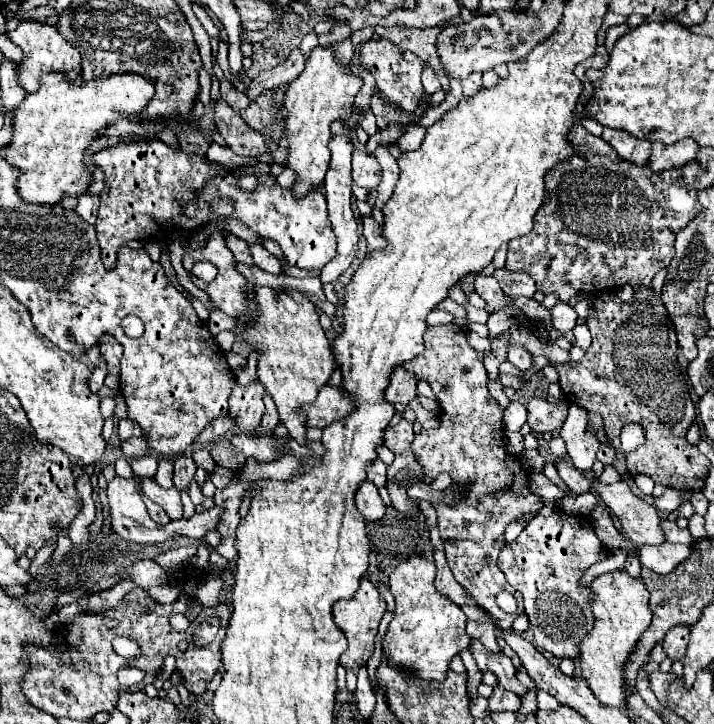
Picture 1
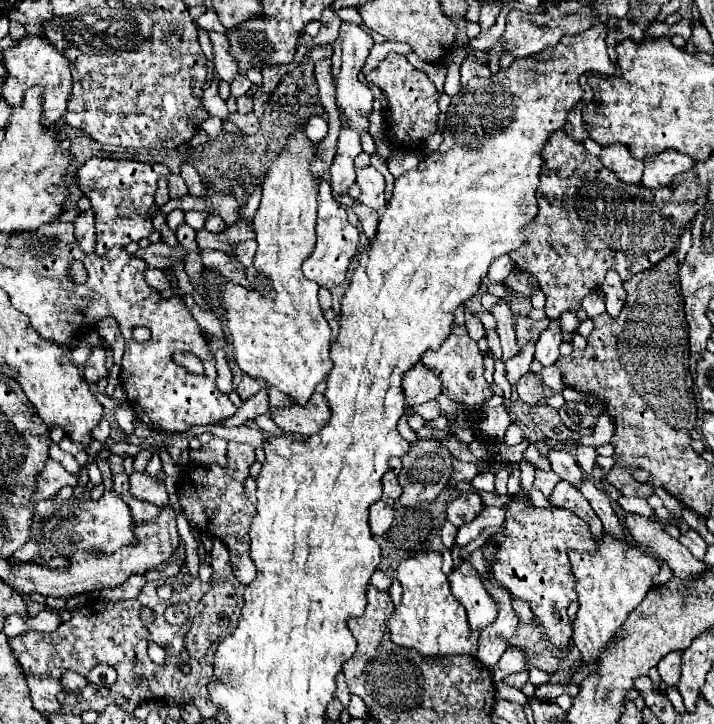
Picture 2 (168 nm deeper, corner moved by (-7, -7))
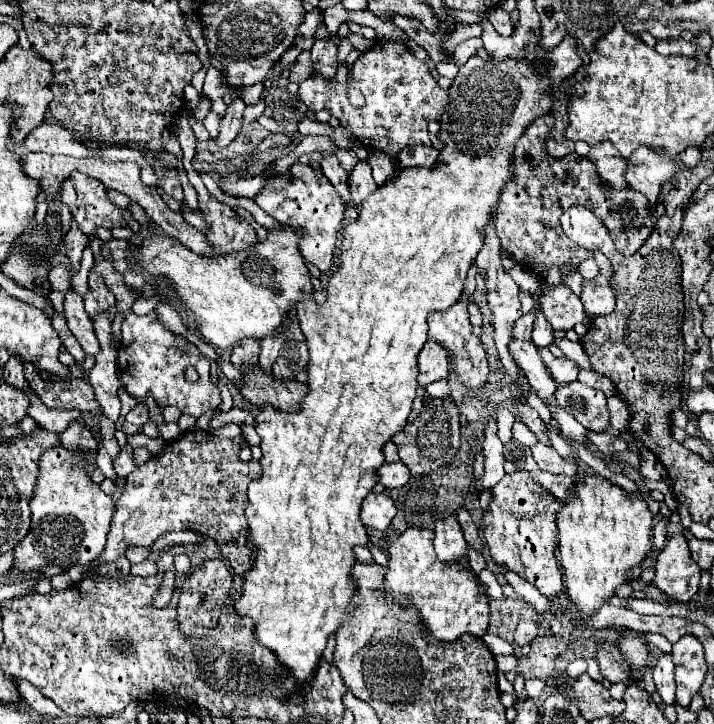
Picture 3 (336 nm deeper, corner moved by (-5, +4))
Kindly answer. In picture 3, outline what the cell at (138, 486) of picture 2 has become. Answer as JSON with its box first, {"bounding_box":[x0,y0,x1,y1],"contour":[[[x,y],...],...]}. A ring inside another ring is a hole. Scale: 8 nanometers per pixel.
{"bounding_box":[115,445,135,477],"contour":[[[125,445],[119,451],[119,457],[115,459],[115,471],[117,471],[117,475],[127,477],[135,469],[135,463],[133,463],[133,457],[131,455],[133,455],[133,447],[131,445]]]}

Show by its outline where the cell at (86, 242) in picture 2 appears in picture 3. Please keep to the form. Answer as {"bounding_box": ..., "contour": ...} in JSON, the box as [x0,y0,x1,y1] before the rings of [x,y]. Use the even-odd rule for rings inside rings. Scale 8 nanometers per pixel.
{"bounding_box":[63,221,87,275],"contour":[[[73,221],[69,233],[67,233],[65,239],[63,239],[65,253],[67,253],[69,261],[71,261],[71,273],[73,273],[73,275],[75,275],[75,273],[79,271],[79,267],[81,267],[81,251],[83,251],[83,247],[85,247],[85,243],[87,243],[87,235],[83,235],[81,229],[77,227],[77,223]]]}

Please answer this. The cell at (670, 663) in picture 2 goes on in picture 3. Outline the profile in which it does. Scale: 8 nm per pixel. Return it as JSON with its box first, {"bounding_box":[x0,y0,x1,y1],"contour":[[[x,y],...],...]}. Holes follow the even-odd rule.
{"bounding_box":[653,655,675,705],"contour":[[[661,655],[653,667],[653,681],[661,701],[665,705],[675,703],[675,679],[673,679],[673,659],[671,655]]]}

